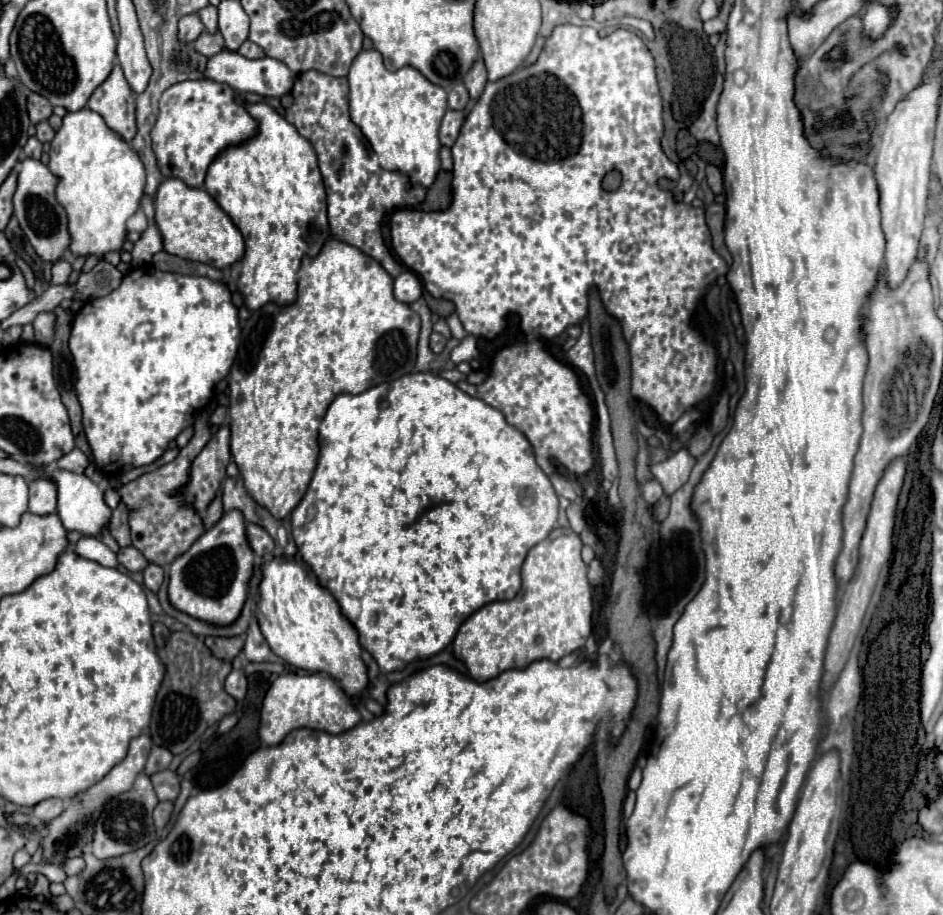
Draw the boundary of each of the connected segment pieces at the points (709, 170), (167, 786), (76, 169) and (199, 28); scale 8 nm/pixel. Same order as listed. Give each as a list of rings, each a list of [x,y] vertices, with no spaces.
[[[708,165],[708,167],[706,167],[706,179],[708,179],[710,189],[712,189],[716,195],[722,193],[722,173],[720,173],[718,167]]]
[[[166,769],[166,771],[154,773],[150,779],[160,801],[176,801],[180,793],[180,777],[174,771]]]
[[[84,107],[80,111],[68,111],[62,119],[62,127],[56,131],[56,137],[50,143],[50,171],[60,177],[56,187],[58,201],[68,213],[68,231],[72,237],[70,251],[74,255],[104,255],[108,251],[120,251],[126,241],[126,221],[140,207],[144,195],[144,165],[130,143],[116,135],[106,121],[92,109]]]
[[[196,13],[196,15],[184,15],[184,17],[180,19],[180,23],[178,23],[178,37],[180,37],[180,41],[184,41],[184,43],[194,41],[202,31],[204,31],[204,25],[200,23],[198,13]]]

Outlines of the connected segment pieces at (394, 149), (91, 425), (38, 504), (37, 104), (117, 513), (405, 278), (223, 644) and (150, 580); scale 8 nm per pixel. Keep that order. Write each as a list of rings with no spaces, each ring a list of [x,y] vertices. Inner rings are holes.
[[[362,49],[356,59],[352,61],[350,73],[350,117],[352,121],[362,129],[366,139],[370,141],[374,153],[380,159],[380,165],[388,171],[400,171],[410,177],[410,183],[430,187],[440,171],[440,139],[438,139],[438,127],[440,119],[444,117],[448,103],[446,103],[446,91],[434,83],[430,83],[418,69],[414,67],[402,67],[398,71],[388,71],[384,67],[382,55],[376,49]]]
[[[144,265],[144,267],[132,269],[128,275],[124,275],[120,287],[114,289],[110,295],[86,301],[74,317],[68,347],[70,347],[70,353],[74,357],[74,367],[76,367],[76,377],[78,377],[76,379],[76,395],[78,395],[78,401],[82,405],[82,423],[84,423],[84,431],[86,431],[88,443],[90,443],[92,453],[94,453],[96,467],[102,473],[112,475],[112,473],[118,473],[122,469],[122,465],[146,467],[152,461],[156,461],[158,457],[162,457],[168,443],[174,441],[194,421],[194,415],[210,401],[214,385],[230,373],[230,367],[232,367],[234,357],[238,353],[238,345],[240,345],[238,309],[234,307],[230,291],[222,281],[212,281],[208,277],[182,275],[182,273],[164,273],[164,271],[154,269],[152,265]]]
[[[38,477],[30,483],[30,513],[50,515],[56,511],[56,487],[48,477]]]
[[[30,93],[28,95],[28,115],[30,115],[30,121],[34,125],[40,121],[46,121],[52,115],[52,105],[42,95]]]
[[[118,503],[118,507],[114,509],[112,521],[110,521],[110,535],[118,541],[118,545],[120,545],[120,547],[128,547],[128,545],[130,545],[128,509],[124,507],[124,503]]]
[[[404,271],[394,279],[394,295],[402,303],[414,303],[422,295],[422,283],[414,271]]]
[[[208,637],[206,645],[210,647],[210,651],[226,661],[232,661],[244,647],[244,639],[238,637]]]
[[[148,565],[144,569],[144,585],[152,591],[152,593],[158,593],[160,585],[164,581],[164,569],[158,567],[158,565]]]

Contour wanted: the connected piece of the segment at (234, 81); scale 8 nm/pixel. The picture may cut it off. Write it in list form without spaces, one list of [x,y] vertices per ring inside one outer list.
[[[224,49],[218,55],[214,55],[214,57],[208,59],[208,67],[206,67],[204,75],[210,77],[212,81],[230,85],[238,93],[256,93],[260,97],[282,97],[282,95],[290,93],[292,85],[294,85],[294,77],[296,77],[278,59],[272,59],[272,57],[244,59],[240,53],[234,53],[234,51],[228,51],[228,49]]]

